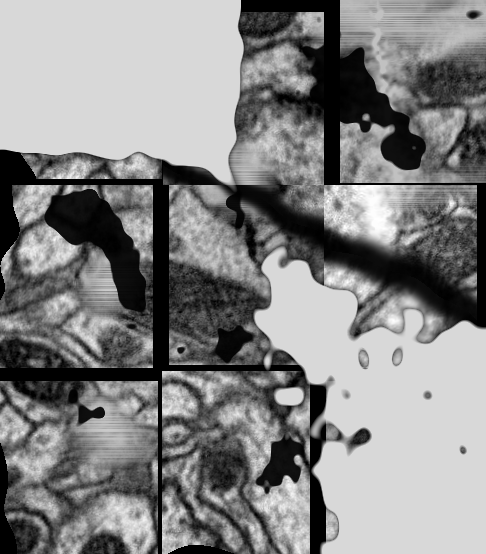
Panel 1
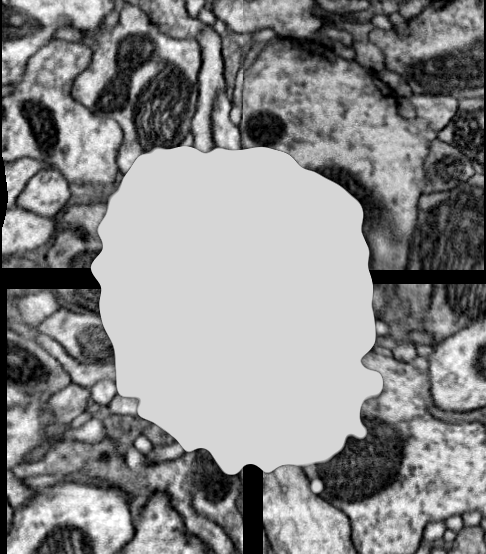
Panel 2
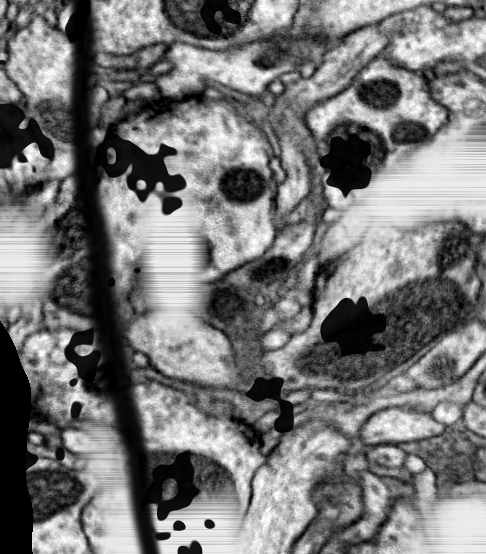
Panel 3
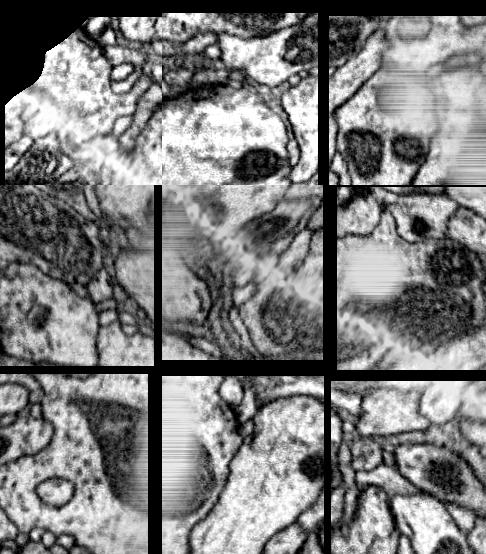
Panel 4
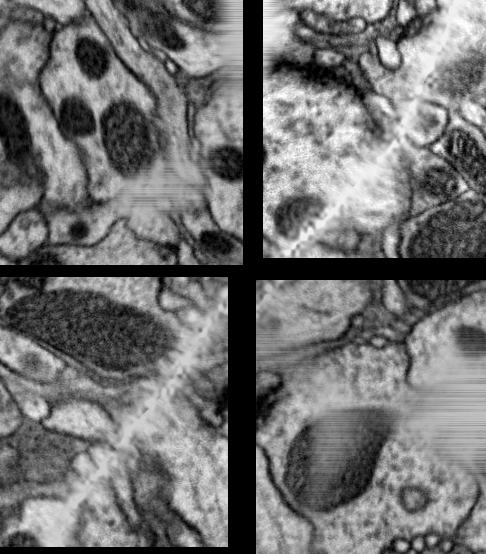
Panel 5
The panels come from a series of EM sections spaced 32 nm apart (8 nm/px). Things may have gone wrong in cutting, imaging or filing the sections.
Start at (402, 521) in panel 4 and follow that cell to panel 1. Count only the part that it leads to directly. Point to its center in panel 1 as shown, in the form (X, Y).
(101, 550)

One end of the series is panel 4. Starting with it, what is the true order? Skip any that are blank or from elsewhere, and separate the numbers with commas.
4, 5, 3, 1, 2

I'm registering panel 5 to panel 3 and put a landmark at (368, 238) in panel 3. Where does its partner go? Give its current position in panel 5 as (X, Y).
(131, 237)

